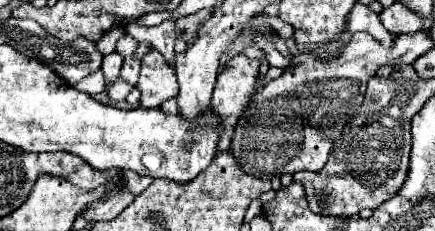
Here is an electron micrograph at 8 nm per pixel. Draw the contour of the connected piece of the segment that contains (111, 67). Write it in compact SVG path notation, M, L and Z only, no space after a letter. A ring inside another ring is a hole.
M117 51L105 55L103 67L101 67L101 69L103 69L103 75L105 75L105 89L103 89L103 93L107 93L109 87L113 85L113 81L119 77L121 65L123 65L123 55L119 55Z

